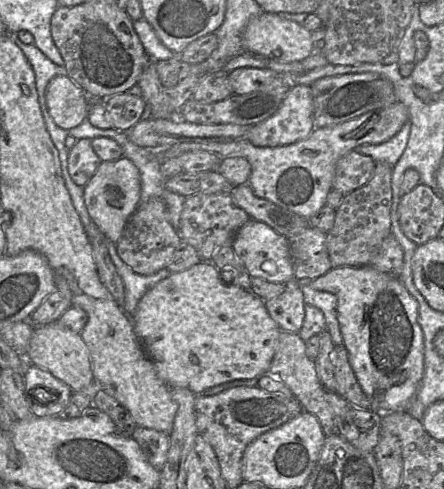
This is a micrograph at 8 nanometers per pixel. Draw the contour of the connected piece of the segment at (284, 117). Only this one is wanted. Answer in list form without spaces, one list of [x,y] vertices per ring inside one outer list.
[[[296,84],[278,110],[268,119],[251,126],[245,139],[254,146],[284,146],[308,137],[314,129],[311,86]]]

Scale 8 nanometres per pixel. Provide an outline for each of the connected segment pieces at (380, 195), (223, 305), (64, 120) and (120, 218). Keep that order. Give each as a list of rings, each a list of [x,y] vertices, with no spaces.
[[[375,161],[371,179],[362,187],[345,195],[336,209],[334,225],[326,234],[327,250],[332,268],[366,266],[376,254],[382,242],[392,234],[392,167],[383,161]]]
[[[207,261],[156,283],[139,300],[132,322],[158,377],[169,387],[185,388],[196,395],[226,382],[267,374],[281,332],[263,299],[225,284],[218,269]]]
[[[68,75],[55,76],[45,92],[46,106],[54,123],[70,130],[87,119],[91,99]]]
[[[124,156],[114,161],[102,161],[83,188],[85,206],[91,220],[109,241],[116,243],[128,219],[141,202],[141,181],[138,168]]]

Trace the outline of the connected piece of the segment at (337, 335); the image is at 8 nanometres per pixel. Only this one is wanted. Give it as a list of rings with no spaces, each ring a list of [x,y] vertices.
[[[306,282],[301,283],[305,304],[320,309],[325,317],[326,330],[330,333],[335,346],[343,344],[343,337],[337,318],[337,296],[326,291],[315,290]]]

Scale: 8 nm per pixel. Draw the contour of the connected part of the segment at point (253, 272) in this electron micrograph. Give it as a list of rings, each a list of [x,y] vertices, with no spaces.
[[[250,218],[236,232],[232,247],[252,278],[258,277],[284,284],[294,278],[294,264],[288,239],[267,224]]]

